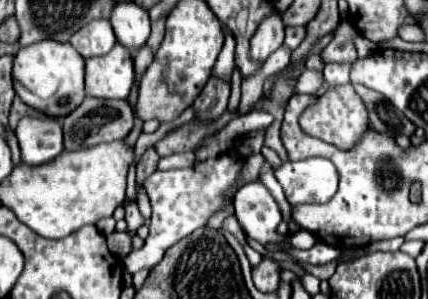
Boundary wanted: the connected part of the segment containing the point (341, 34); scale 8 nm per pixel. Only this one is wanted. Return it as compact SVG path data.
M345 16L341 24L333 32L333 40L323 48L323 60L327 62L353 62L357 60L357 48L355 48L355 38L359 34L353 30L353 22Z

